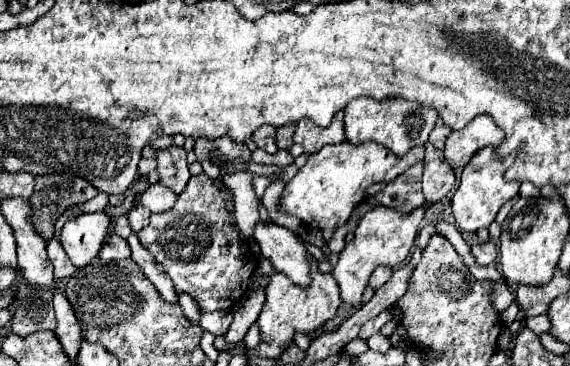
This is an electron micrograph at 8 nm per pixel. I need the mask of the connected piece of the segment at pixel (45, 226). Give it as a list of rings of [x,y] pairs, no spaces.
[[[64,173],[38,175],[34,181],[34,193],[28,199],[32,209],[32,225],[42,239],[54,235],[56,219],[72,205],[82,205],[96,197],[98,191],[80,177],[68,177]]]

